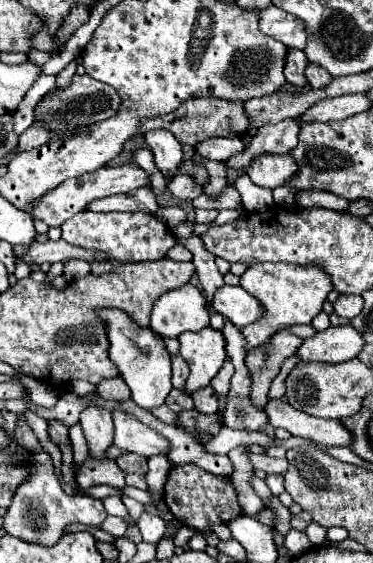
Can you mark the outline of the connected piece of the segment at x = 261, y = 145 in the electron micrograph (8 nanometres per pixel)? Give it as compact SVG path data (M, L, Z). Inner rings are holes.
M286 119L286 121L278 121L274 125L264 125L252 137L252 143L248 145L248 149L244 149L244 153L230 157L228 165L234 169L246 169L254 155L288 153L290 149L294 149L298 145L298 133L300 133L298 119Z

